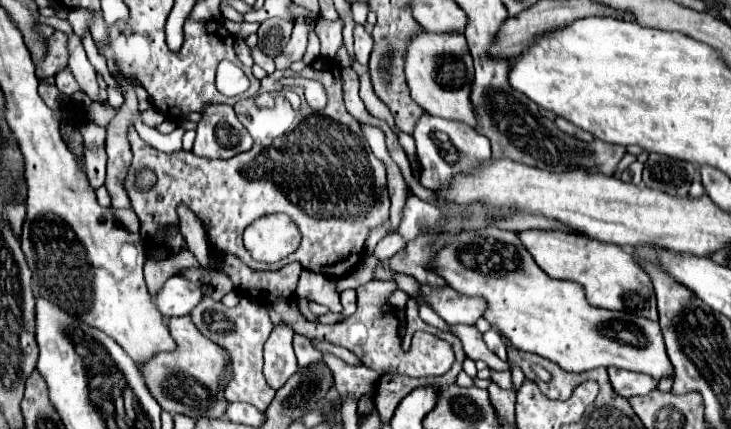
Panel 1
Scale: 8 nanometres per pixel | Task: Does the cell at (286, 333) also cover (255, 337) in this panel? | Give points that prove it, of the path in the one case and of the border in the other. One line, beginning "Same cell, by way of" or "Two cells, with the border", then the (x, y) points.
Two cells, with the border (275, 326), (263, 348), (263, 374), (268, 385), (276, 390)

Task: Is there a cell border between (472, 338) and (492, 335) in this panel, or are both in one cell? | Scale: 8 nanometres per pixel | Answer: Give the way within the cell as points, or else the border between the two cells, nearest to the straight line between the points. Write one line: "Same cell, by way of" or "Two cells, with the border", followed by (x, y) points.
Two cells, with the border (483, 334), (484, 343), (486, 343), (488, 349), (490, 349), (492, 353), (495, 353), (500, 359), (502, 359), (502, 361), (507, 361)

